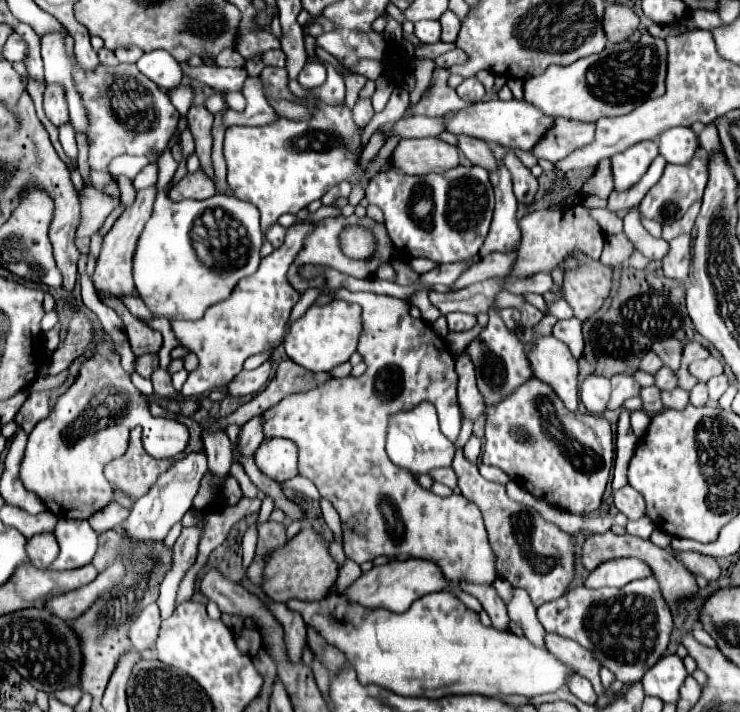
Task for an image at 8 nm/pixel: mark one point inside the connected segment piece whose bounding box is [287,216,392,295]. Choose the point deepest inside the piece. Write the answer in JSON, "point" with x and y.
{"point":[322,246]}

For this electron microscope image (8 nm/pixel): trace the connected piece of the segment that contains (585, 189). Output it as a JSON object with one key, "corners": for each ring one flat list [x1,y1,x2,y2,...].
{"corners":[[600,160,596,172,588,178,586,186,582,186,580,196,598,196,598,198,608,198,612,192,612,172,610,172,610,160]]}

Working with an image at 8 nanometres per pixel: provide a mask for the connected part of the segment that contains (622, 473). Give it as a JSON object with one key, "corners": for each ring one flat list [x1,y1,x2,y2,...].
{"corners":[[622,410,618,418,618,430,616,430,616,458,614,458,614,476,612,480,612,489,624,487,627,484,627,471,630,462,630,456,634,454,638,438,632,434,630,428,630,412]]}

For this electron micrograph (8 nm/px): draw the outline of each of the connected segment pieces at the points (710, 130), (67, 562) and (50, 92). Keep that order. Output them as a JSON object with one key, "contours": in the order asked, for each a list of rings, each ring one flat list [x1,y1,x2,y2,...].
{"contours":[[[708,124,704,128,704,132,698,136,700,140,700,146,706,148,708,152,714,152,714,150,720,150,720,140,718,140,718,132,714,128,714,124]],[[60,518,54,534,60,554,50,564,52,570,74,570,92,562,98,546,98,534,90,528,88,520]],[[46,86,44,92,44,112,54,126,62,126,68,122,68,108,64,100,64,92,54,86]]]}

